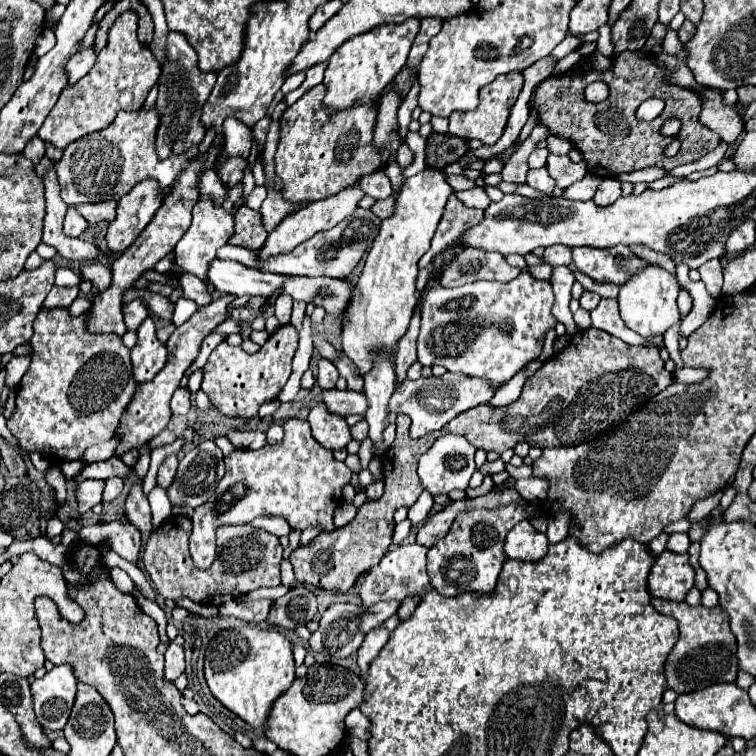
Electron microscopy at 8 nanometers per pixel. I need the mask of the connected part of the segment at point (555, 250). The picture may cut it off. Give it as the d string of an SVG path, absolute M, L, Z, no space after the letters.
M547 247L543 253L545 261L553 267L569 265L571 263L571 249L569 247Z

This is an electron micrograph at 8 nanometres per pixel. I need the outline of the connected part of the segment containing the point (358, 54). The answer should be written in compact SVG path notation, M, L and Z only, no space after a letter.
M409 19L409 23L381 25L373 31L361 33L345 41L329 59L329 67L323 79L323 85L327 87L323 105L333 111L343 111L365 103L375 103L385 91L385 87L395 79L395 75L407 63L407 55L417 31L419 31L419 19Z

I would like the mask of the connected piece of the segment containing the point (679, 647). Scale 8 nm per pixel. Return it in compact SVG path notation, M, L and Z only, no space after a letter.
M653 599L653 607L679 621L679 641L669 653L669 659L665 663L665 677L667 687L681 693L691 693L697 689L705 689L715 683L733 683L739 673L737 663L737 639L733 637L733 631L729 627L729 615L719 605L717 607L705 607L697 605L691 607L685 601L667 601L667 599Z

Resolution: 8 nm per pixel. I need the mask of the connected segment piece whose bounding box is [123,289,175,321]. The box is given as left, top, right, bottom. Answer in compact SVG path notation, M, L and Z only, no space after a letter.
M129 289L129 291L125 293L123 303L129 303L129 301L133 301L133 299L137 299L137 297L145 299L147 307L149 307L157 317L161 317L161 319L165 319L165 321L173 321L175 303L171 303L169 297L157 295L157 293L151 293L151 291L135 291L135 289Z

